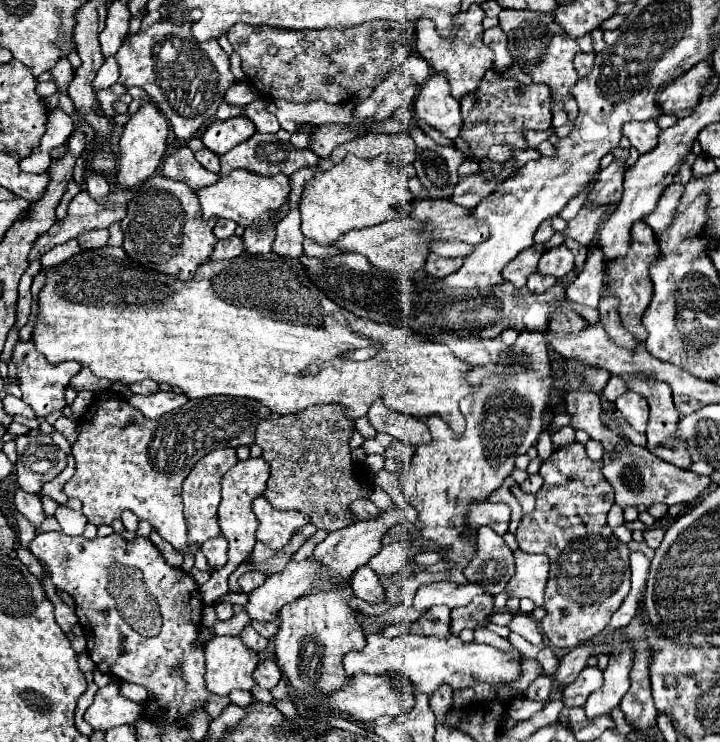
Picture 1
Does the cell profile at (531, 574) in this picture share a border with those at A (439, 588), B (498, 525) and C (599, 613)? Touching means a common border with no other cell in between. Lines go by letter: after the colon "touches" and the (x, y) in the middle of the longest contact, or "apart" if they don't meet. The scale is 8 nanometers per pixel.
A: apart
B: apart
C: touches (548, 571)

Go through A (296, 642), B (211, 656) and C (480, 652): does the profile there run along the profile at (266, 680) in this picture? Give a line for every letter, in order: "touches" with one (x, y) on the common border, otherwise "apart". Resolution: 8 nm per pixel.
A: touches (278, 668)
B: touches (252, 673)
C: apart

